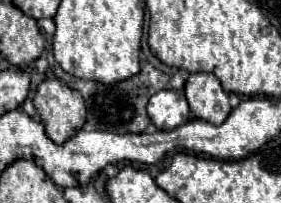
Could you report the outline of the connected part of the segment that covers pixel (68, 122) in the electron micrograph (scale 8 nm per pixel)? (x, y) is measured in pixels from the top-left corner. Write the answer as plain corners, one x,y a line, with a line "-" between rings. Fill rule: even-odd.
59,79
41,81
33,103
45,125
47,137
57,145
73,137
85,123
87,111
79,91
69,89

